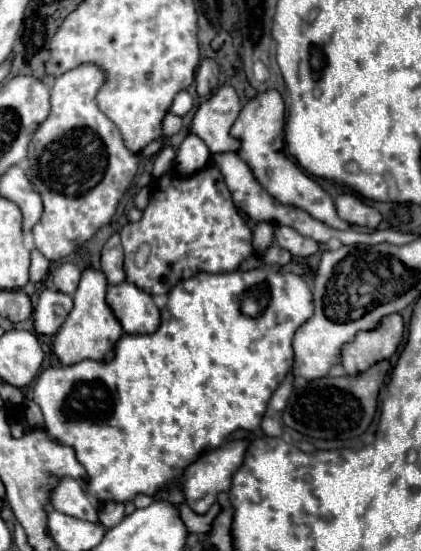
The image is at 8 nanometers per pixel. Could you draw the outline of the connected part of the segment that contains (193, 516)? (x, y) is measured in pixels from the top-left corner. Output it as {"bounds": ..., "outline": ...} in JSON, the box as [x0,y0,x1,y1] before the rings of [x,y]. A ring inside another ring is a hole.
{"bounds":[175,503,221,535],"outline":[[[185,503],[175,505],[175,507],[177,507],[179,517],[181,517],[181,521],[185,523],[187,531],[189,531],[189,533],[199,533],[199,535],[205,535],[205,533],[209,531],[215,515],[217,515],[219,509],[221,509],[219,503],[215,503],[205,515],[199,515],[199,513],[195,513],[195,511],[193,511],[189,505],[185,505]]]}

